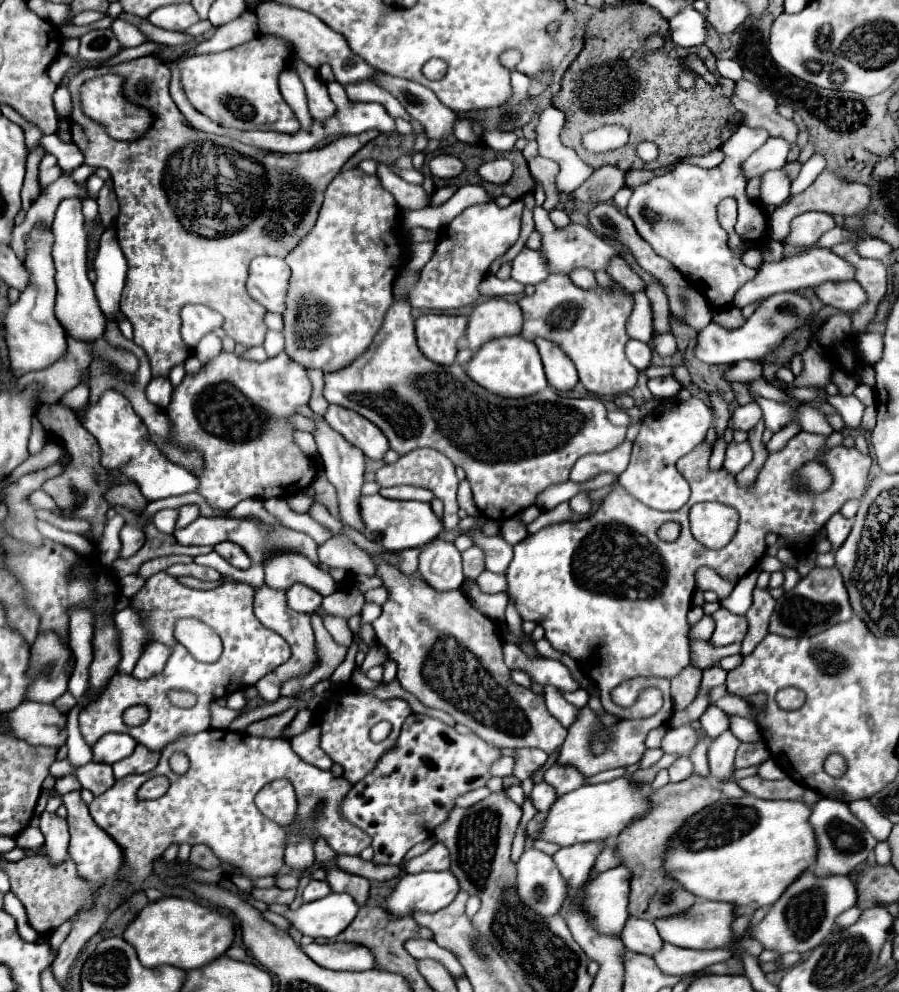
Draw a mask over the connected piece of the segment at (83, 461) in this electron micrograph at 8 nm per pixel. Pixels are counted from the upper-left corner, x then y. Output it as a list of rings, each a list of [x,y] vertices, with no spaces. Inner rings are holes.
[[[61,402],[57,404],[43,404],[37,412],[37,418],[39,422],[43,424],[43,428],[47,432],[55,432],[63,438],[65,446],[67,446],[67,452],[71,452],[71,464],[66,466],[64,472],[48,481],[42,485],[42,489],[55,500],[59,510],[65,510],[73,502],[77,494],[85,494],[87,500],[81,504],[79,510],[73,512],[73,518],[81,518],[81,520],[87,520],[93,524],[93,530],[89,530],[89,534],[85,534],[85,538],[93,540],[93,542],[99,542],[101,540],[101,532],[103,532],[103,526],[105,526],[105,512],[109,508],[109,504],[103,500],[103,494],[109,488],[109,486],[101,486],[97,484],[93,478],[95,474],[107,474],[107,470],[101,468],[99,464],[99,446],[97,446],[97,440],[81,426],[81,422],[77,420],[77,416],[73,414],[73,410],[69,406],[63,406]],[[76,488],[76,493],[69,493],[69,489]]]

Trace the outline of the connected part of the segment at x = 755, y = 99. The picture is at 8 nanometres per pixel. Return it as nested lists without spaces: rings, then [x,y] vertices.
[[[739,80],[735,94],[733,94],[733,104],[743,114],[743,122],[747,126],[761,126],[771,136],[785,138],[791,144],[791,152],[789,152],[787,160],[797,162],[799,152],[801,152],[799,146],[795,144],[799,130],[793,120],[781,118],[777,114],[777,102],[773,102],[771,94],[759,90],[757,84],[753,84],[749,80]]]

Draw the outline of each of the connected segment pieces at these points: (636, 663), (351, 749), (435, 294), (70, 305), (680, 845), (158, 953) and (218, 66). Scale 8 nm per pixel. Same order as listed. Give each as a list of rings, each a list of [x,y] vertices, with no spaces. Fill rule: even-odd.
[[[799,432],[795,434],[787,446],[779,452],[767,456],[757,480],[751,486],[741,486],[731,472],[725,468],[711,470],[709,456],[711,444],[701,442],[693,452],[683,456],[677,462],[677,470],[691,484],[689,502],[677,512],[659,512],[653,510],[639,500],[631,498],[623,488],[615,486],[615,490],[605,498],[601,508],[581,522],[557,522],[541,528],[537,534],[529,534],[521,542],[517,542],[515,558],[507,568],[507,594],[513,596],[517,610],[523,620],[531,620],[543,626],[545,638],[549,644],[571,656],[585,670],[585,676],[599,688],[601,704],[607,712],[619,718],[639,718],[639,702],[631,708],[621,708],[613,704],[611,690],[631,678],[637,676],[657,676],[657,678],[675,678],[683,668],[689,666],[689,622],[687,612],[691,606],[691,596],[695,590],[695,570],[701,566],[711,566],[717,574],[729,576],[735,584],[739,582],[761,558],[765,552],[765,536],[769,532],[777,534],[787,542],[787,546],[795,552],[805,552],[813,546],[813,536],[827,524],[831,514],[835,514],[847,500],[861,498],[869,480],[871,456],[863,456],[857,448],[835,446],[823,452],[827,436]],[[809,462],[819,462],[833,476],[831,488],[825,492],[809,492],[809,488],[795,484],[797,470]],[[697,502],[721,502],[733,506],[741,520],[735,538],[721,550],[711,550],[699,544],[689,530],[689,510]],[[667,520],[679,520],[681,534],[675,542],[663,542],[657,536],[657,530]]]
[[[337,688],[337,692],[331,692],[331,698],[323,704],[319,704],[313,712],[313,726],[319,726],[321,730],[321,740],[319,746],[327,752],[327,756],[343,766],[343,776],[349,780],[349,784],[357,784],[363,780],[375,766],[377,760],[393,748],[397,742],[397,736],[401,732],[401,726],[405,718],[411,714],[411,708],[405,700],[401,698],[391,698],[391,700],[379,700],[371,694],[363,694],[357,688]],[[387,720],[393,724],[393,730],[387,740],[375,744],[369,740],[369,730],[381,722]]]
[[[515,200],[507,208],[499,208],[495,202],[489,202],[459,214],[441,234],[433,258],[425,264],[417,286],[409,292],[411,306],[427,310],[449,310],[475,304],[481,296],[479,284],[487,276],[493,260],[501,258],[517,242],[521,230],[521,212],[523,200]]]
[[[63,198],[53,220],[53,260],[55,260],[55,284],[57,284],[57,306],[55,316],[65,326],[67,334],[77,340],[95,340],[105,330],[105,320],[97,304],[93,284],[87,278],[87,230],[83,226],[83,212],[79,198]]]
[[[749,794],[737,800],[721,798],[685,822],[677,840],[673,840],[667,850],[665,868],[697,898],[737,904],[737,914],[745,914],[747,908],[757,910],[761,906],[771,906],[805,868],[817,862],[817,842],[809,816],[811,806],[799,800],[761,800]]]
[[[161,898],[141,910],[141,914],[123,932],[123,938],[137,950],[137,956],[145,968],[169,964],[189,972],[213,962],[229,950],[235,940],[235,922],[231,916],[225,916],[195,900]]]
[[[257,34],[257,38],[231,48],[225,53],[202,54],[179,64],[181,82],[189,102],[213,122],[239,130],[273,130],[295,134],[299,122],[279,92],[279,74],[289,66],[289,40],[273,34]]]

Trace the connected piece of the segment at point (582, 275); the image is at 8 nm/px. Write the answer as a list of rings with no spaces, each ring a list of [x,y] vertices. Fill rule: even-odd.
[[[575,268],[573,272],[571,272],[571,280],[573,282],[577,282],[577,286],[587,286],[587,288],[591,288],[597,280],[595,280],[595,274],[593,272],[589,272],[589,270],[585,270],[585,268]]]

